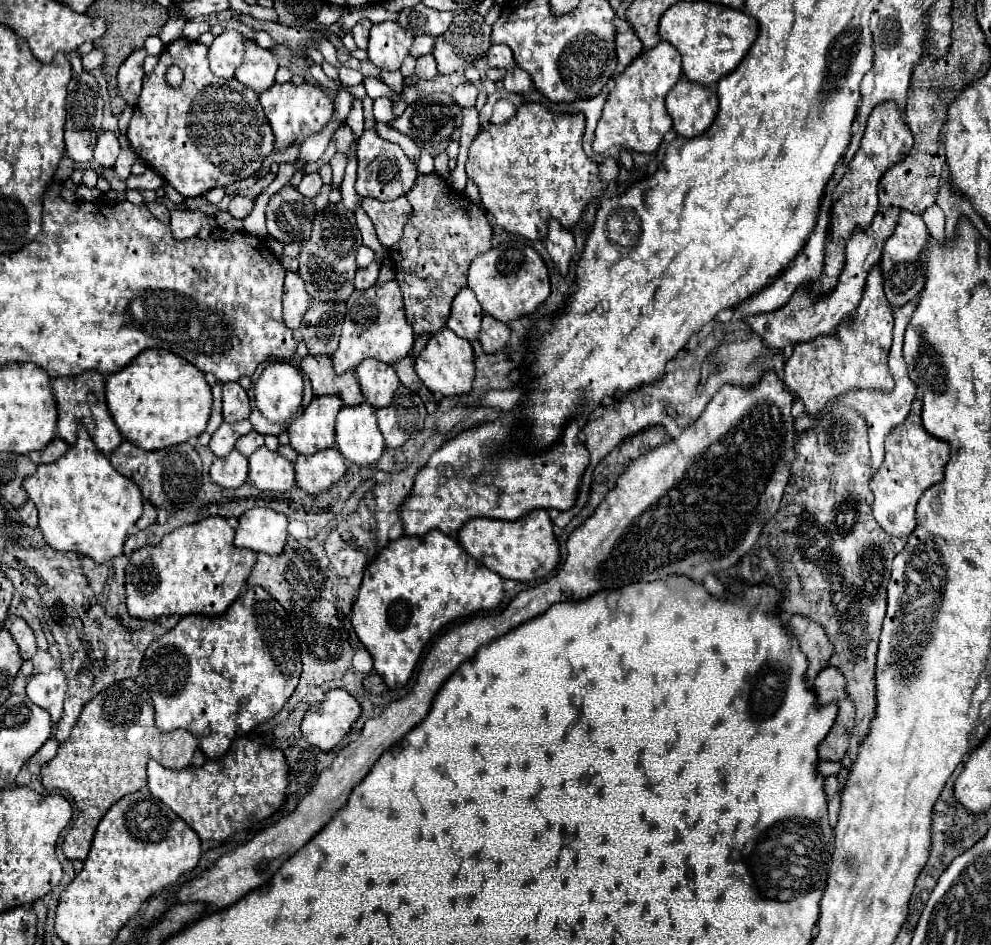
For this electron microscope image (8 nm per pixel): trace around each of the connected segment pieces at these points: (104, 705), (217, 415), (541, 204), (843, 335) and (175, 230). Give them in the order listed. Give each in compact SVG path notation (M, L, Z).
M131 679L113 683L97 697L93 697L79 715L67 741L57 749L57 755L41 767L41 781L47 789L65 789L75 799L79 809L77 821L63 841L63 853L67 859L87 859L91 839L99 819L121 797L135 793L147 785L145 767L149 759L159 761L169 769L183 769L191 763L193 751L199 741L185 729L171 733L159 731L153 719L153 705L141 685Z
M215 383L211 387L211 391L213 391L213 409L211 409L211 417L207 423L207 433L215 433L215 429L223 421L223 417L221 417L221 383Z
M525 103L505 125L489 125L477 135L477 139L469 147L465 169L467 177L477 183L481 201L485 209L495 217L495 223L499 227L531 241L545 239L547 237L545 225L549 223L549 219L557 219L565 229L573 227L581 219L587 203L603 195L607 185L617 179L619 165L615 159L595 163L585 155L581 147L583 129L585 129L583 113L551 113L539 103Z
M873 267L859 307L841 323L839 331L833 337L817 337L795 345L791 359L787 359L783 369L783 385L805 405L805 413L809 417L817 417L827 403L833 403L843 393L855 389L879 389L887 393L893 389L893 379L887 371L887 355L893 341L891 313L891 305L883 293L881 269Z
M175 209L171 211L171 233L177 239L189 239L199 233L199 229L213 229L215 219L201 213L201 211L189 211L189 209Z

